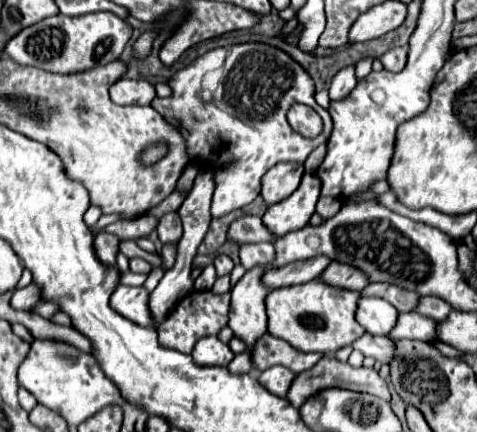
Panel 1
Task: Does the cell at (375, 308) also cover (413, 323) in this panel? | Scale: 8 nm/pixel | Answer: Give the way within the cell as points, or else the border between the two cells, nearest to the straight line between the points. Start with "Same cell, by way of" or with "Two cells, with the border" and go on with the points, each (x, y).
Two cells, with the border (389, 336), (389, 332), (394, 328), (394, 325), (396, 325), (399, 313)

